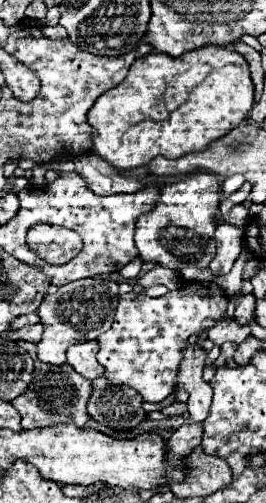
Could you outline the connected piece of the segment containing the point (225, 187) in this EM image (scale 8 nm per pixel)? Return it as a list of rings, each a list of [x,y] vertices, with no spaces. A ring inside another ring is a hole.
[[[232,175],[232,177],[228,177],[228,179],[224,179],[224,183],[222,183],[222,195],[232,195],[234,191],[238,191],[240,189],[240,185],[244,183],[244,175]]]

